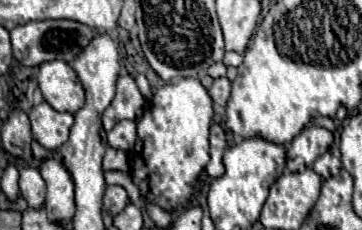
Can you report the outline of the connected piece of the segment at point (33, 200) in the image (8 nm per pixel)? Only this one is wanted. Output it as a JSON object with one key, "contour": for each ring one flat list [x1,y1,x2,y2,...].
{"contour":[[22,168,20,170,20,194,32,208,40,208,46,196,46,182,36,168]]}

